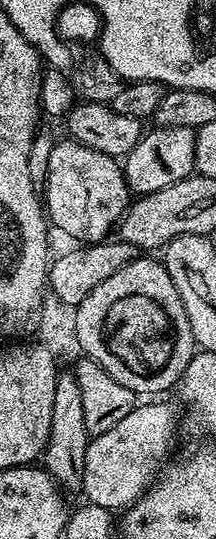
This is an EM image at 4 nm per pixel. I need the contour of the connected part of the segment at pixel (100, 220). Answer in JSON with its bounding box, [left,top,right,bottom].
[44,140,132,244]

